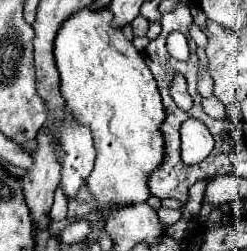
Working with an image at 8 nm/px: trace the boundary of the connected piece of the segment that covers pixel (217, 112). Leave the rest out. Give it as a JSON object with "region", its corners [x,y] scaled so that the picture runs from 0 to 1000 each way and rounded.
{"region":[[[838,386],[838,394],[822,394],[822,402],[814,402],[814,426],[822,426],[822,442],[830,442],[846,466],[862,466],[862,474],[911,474],[911,418],[887,410],[879,386]]]}

